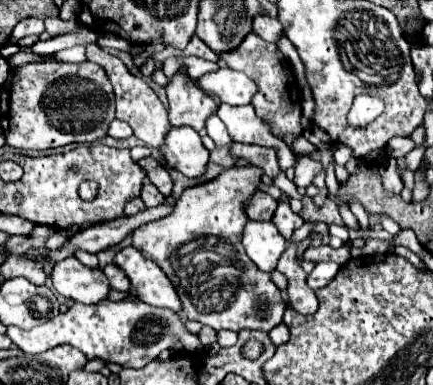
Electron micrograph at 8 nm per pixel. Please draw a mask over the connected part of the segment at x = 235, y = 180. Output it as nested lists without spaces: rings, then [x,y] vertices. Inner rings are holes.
[[[253,163],[231,165],[215,179],[187,187],[177,199],[173,213],[133,231],[133,247],[147,259],[159,263],[171,279],[181,299],[181,313],[185,313],[187,319],[215,329],[261,329],[265,333],[281,323],[287,305],[279,289],[269,275],[247,259],[241,245],[243,223],[247,223],[245,209],[259,189],[263,175],[263,167]],[[211,237],[221,241],[197,241]]]

